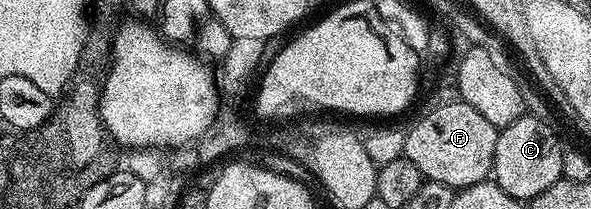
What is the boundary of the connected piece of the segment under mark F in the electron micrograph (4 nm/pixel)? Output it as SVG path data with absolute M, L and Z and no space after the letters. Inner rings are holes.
M463 101L444 103L433 111L428 111L408 131L408 140L404 139L404 158L409 159L420 170L429 183L441 183L453 189L463 189L475 183L485 182L491 176L494 165L494 145L498 145L498 128L490 125L478 109Z

